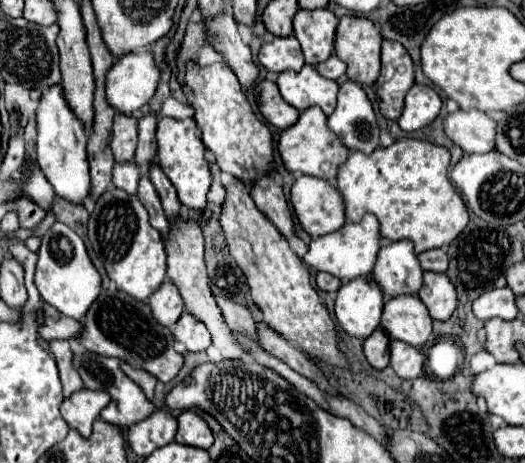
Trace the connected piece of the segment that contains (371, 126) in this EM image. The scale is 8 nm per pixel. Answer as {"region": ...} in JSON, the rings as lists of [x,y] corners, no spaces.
{"region":[[[347,80],[339,86],[337,108],[329,116],[327,126],[349,150],[369,154],[379,146],[381,130],[371,100],[357,82]]]}

